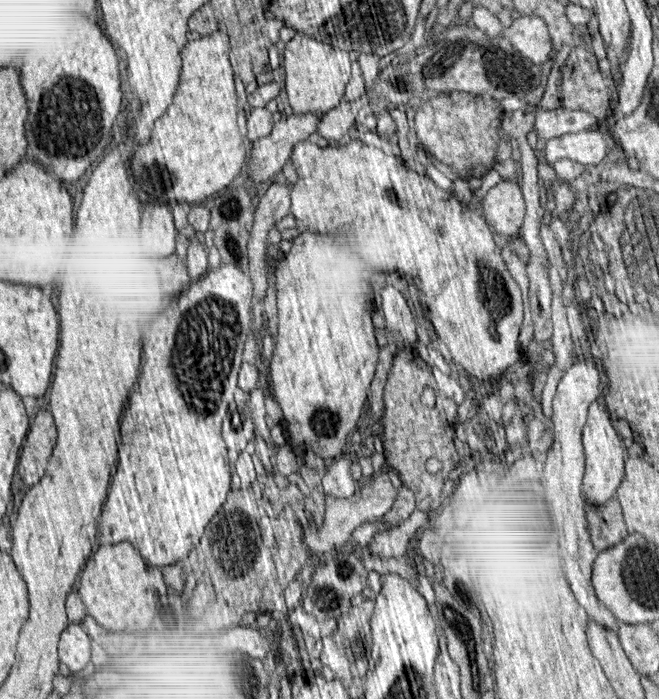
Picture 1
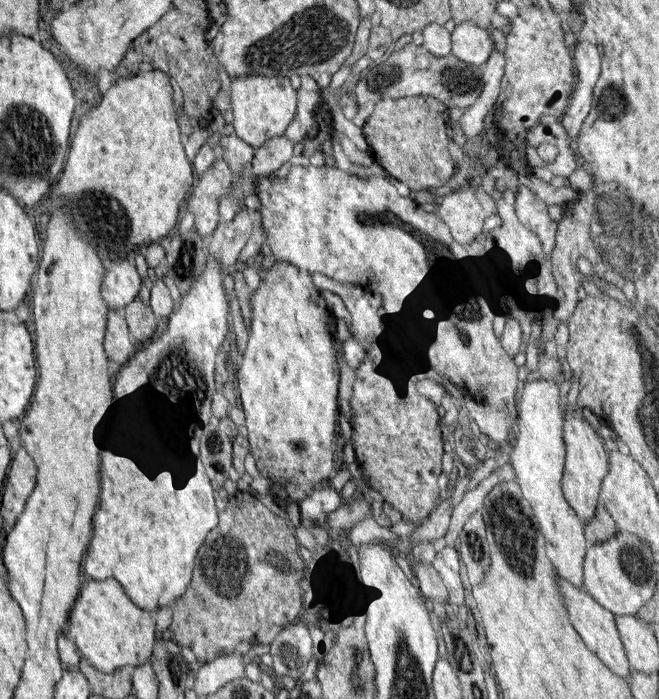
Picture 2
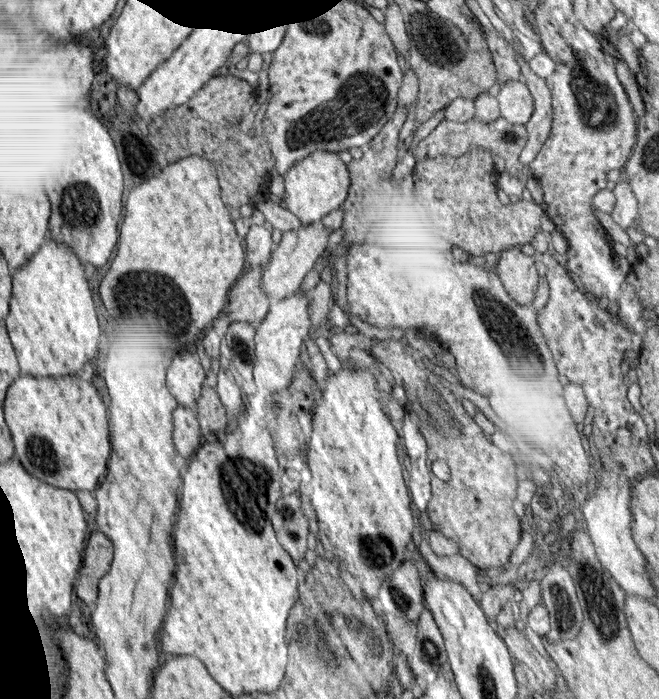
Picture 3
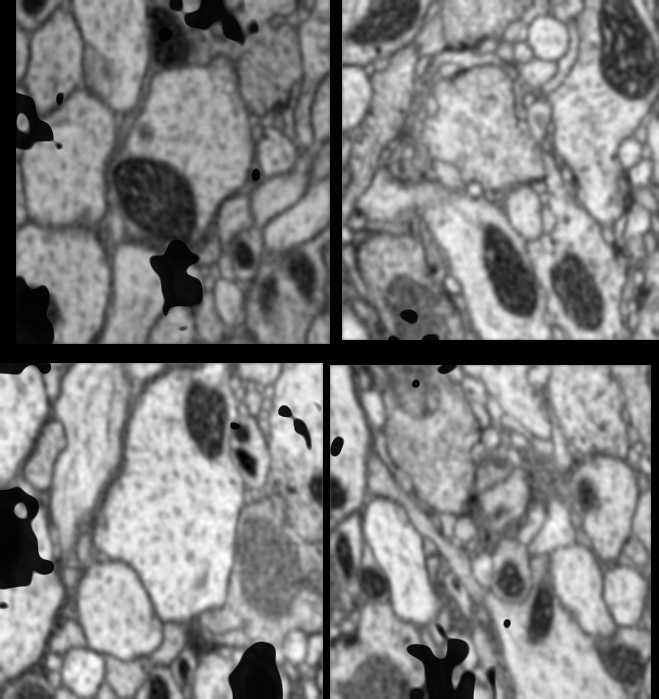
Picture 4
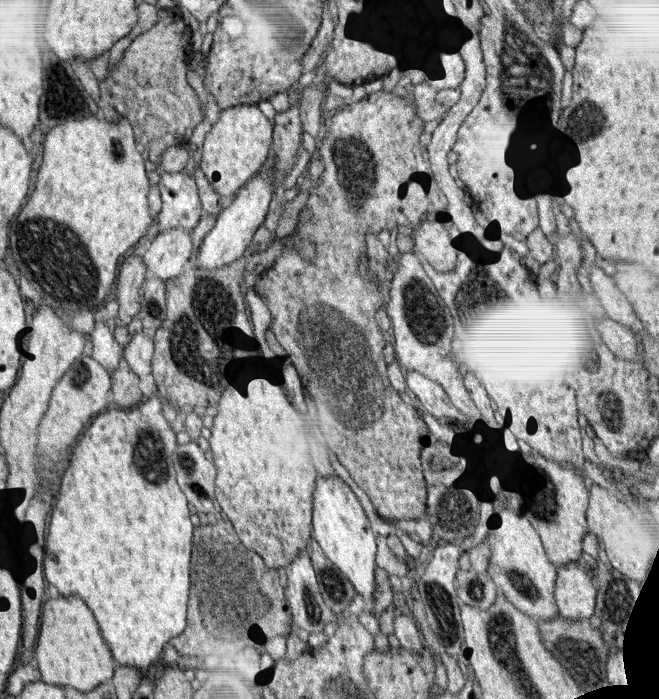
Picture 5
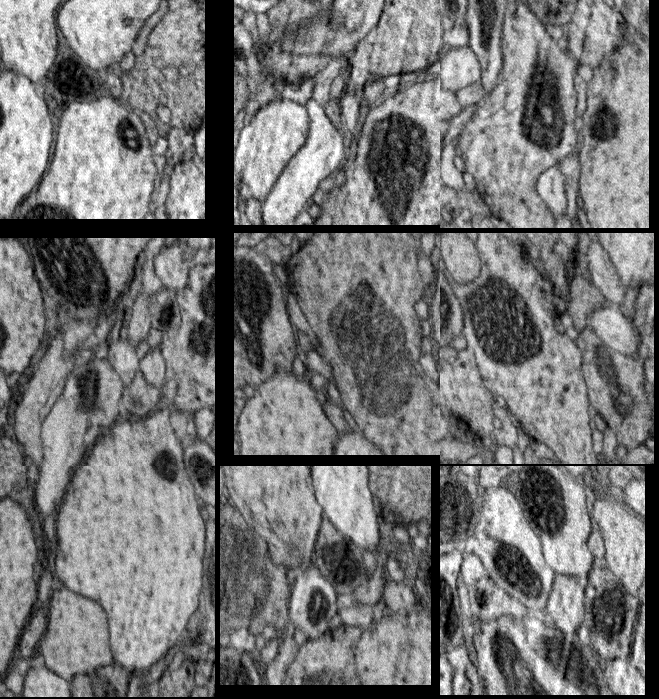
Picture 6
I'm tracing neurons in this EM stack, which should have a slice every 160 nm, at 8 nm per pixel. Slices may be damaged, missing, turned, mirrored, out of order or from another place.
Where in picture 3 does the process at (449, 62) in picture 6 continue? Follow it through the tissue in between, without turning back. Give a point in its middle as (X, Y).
(517, 104)

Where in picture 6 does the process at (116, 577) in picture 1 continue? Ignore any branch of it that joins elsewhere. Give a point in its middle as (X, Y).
(78, 638)

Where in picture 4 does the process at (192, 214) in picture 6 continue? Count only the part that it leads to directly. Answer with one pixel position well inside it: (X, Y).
(277, 154)

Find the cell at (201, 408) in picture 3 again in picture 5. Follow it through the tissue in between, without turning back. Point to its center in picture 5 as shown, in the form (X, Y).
(125, 382)

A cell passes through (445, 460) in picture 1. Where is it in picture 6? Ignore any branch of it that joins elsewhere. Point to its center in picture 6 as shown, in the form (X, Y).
(358, 280)

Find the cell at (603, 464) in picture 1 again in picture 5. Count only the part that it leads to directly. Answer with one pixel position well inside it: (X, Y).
(555, 501)

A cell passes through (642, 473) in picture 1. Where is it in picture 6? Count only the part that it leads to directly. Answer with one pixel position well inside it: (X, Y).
(631, 550)

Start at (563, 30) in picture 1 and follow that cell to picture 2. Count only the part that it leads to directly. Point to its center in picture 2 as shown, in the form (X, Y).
(467, 2)

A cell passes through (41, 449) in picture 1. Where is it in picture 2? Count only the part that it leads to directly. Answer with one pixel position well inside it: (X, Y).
(23, 478)

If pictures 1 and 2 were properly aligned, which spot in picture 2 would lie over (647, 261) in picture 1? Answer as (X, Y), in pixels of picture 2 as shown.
(616, 253)

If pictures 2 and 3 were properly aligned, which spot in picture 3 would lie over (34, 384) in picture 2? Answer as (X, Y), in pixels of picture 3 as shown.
(111, 470)

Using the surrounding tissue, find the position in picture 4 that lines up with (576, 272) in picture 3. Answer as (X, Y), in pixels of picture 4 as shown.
(590, 213)

